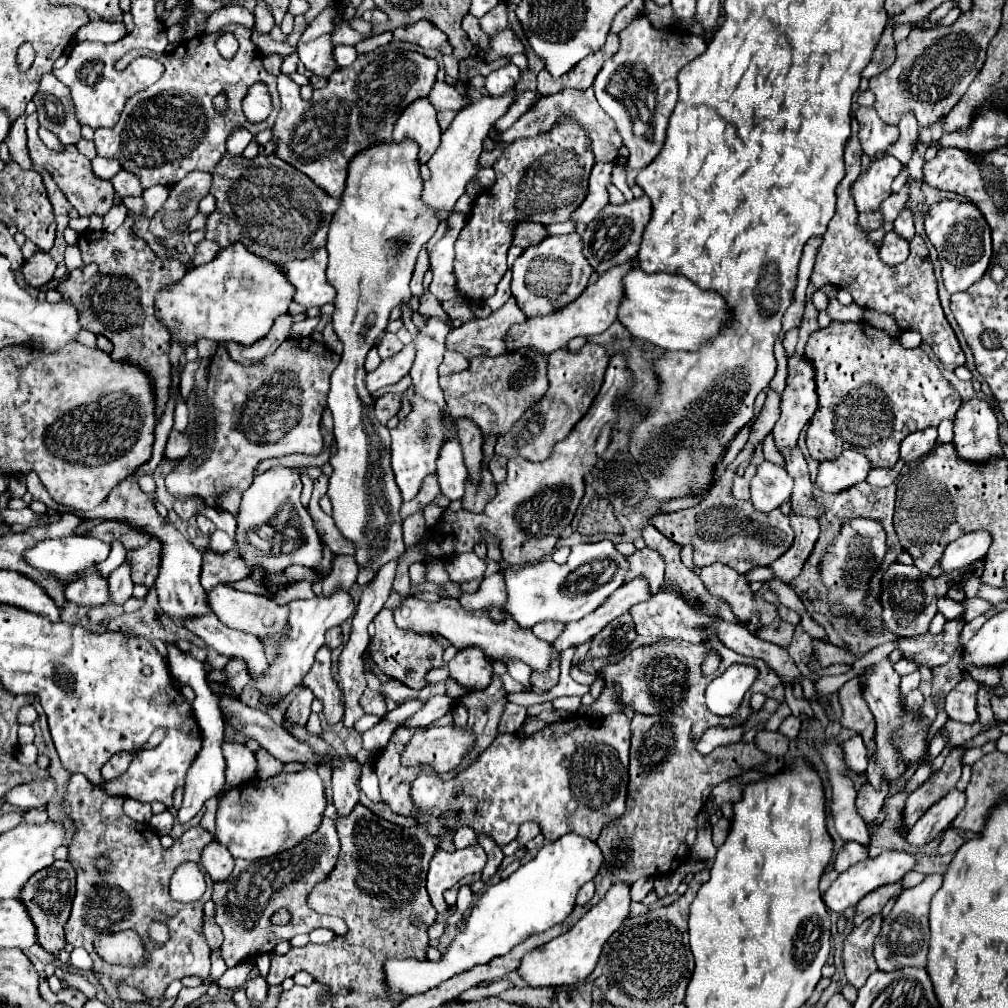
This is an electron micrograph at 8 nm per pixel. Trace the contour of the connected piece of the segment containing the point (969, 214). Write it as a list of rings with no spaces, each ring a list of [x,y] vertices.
[[[940,201],[938,205],[930,207],[930,213],[924,225],[926,225],[926,235],[930,243],[936,247],[938,253],[942,253],[938,255],[938,259],[942,263],[942,277],[948,293],[964,291],[986,273],[990,255],[992,255],[990,227],[974,203]]]

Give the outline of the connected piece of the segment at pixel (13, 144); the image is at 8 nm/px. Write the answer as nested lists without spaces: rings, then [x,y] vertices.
[[[26,115],[18,117],[12,123],[10,133],[6,137],[6,145],[10,149],[10,155],[12,155],[14,163],[18,163],[22,169],[32,167],[32,161],[28,157],[28,147],[26,147]]]

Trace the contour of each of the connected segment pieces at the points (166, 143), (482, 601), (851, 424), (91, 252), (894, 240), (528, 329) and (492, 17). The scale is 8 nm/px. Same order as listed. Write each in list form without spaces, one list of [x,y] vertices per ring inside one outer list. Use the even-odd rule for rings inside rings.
[[[228,27],[230,33],[234,33],[234,37],[240,43],[240,49],[236,51],[236,55],[232,59],[224,59],[218,49],[216,49],[216,35],[202,35],[202,37],[192,37],[188,41],[182,41],[172,53],[158,53],[158,61],[166,67],[166,71],[162,73],[162,77],[150,85],[148,89],[132,95],[126,101],[126,107],[120,115],[120,121],[112,127],[112,129],[98,129],[94,133],[94,143],[96,143],[96,151],[100,157],[108,157],[108,159],[116,159],[124,171],[134,173],[140,183],[142,189],[148,189],[152,185],[174,185],[178,183],[182,177],[186,177],[186,173],[190,171],[206,171],[210,173],[214,169],[214,165],[218,165],[220,157],[226,151],[226,139],[228,135],[236,129],[236,127],[244,127],[250,133],[258,135],[260,131],[268,129],[274,125],[276,117],[278,117],[278,109],[280,109],[280,93],[276,89],[276,77],[270,75],[264,65],[262,65],[262,55],[256,49],[256,45],[250,41],[252,31],[246,27]],[[256,81],[264,81],[270,89],[272,95],[272,113],[268,115],[266,121],[262,123],[250,123],[246,119],[246,115],[242,113],[242,99],[246,95],[246,89],[256,83]],[[220,91],[226,91],[228,95],[228,111],[224,115],[216,113],[212,107],[212,97],[216,97]]]
[[[502,571],[484,577],[478,591],[462,593],[458,601],[468,611],[482,609],[484,613],[490,613],[494,621],[504,621],[506,613],[502,613],[502,605],[506,605],[506,581],[502,581]]]
[[[836,323],[810,335],[804,357],[812,363],[816,377],[818,409],[806,433],[810,457],[816,461],[832,461],[844,449],[854,449],[872,461],[872,467],[892,467],[898,461],[900,441],[926,427],[938,427],[942,419],[954,419],[960,407],[958,391],[942,377],[936,363],[918,347],[904,349],[896,337],[872,327],[870,323]]]
[[[126,217],[126,221],[114,231],[84,231],[78,237],[78,247],[82,251],[84,263],[98,263],[100,273],[84,281],[82,269],[76,269],[58,285],[62,297],[74,301],[80,309],[80,323],[92,333],[102,333],[114,343],[112,359],[116,363],[128,363],[138,369],[144,369],[152,381],[156,395],[156,417],[160,421],[166,409],[166,397],[172,379],[172,363],[170,363],[170,333],[166,325],[156,317],[154,293],[168,287],[170,281],[180,281],[186,275],[186,265],[172,257],[158,257],[144,239],[136,237],[130,227],[134,219]],[[112,249],[120,251],[120,257],[112,257]]]
[[[890,231],[884,235],[878,253],[886,265],[898,265],[898,263],[906,261],[906,257],[908,257],[908,241],[904,241],[894,231]]]
[[[632,259],[622,267],[618,265],[614,269],[608,269],[606,273],[600,275],[600,279],[596,283],[588,285],[586,291],[576,301],[566,305],[564,309],[558,309],[556,313],[552,313],[548,317],[534,317],[534,319],[526,321],[524,325],[514,325],[506,337],[508,339],[508,351],[532,347],[538,353],[550,355],[550,353],[566,347],[568,341],[578,337],[578,335],[588,337],[588,335],[598,335],[598,333],[606,331],[616,321],[618,303],[622,303],[622,299],[624,299],[624,281],[622,279],[628,271],[632,271],[636,267],[638,267],[638,259]],[[530,341],[534,341],[534,345],[530,345]]]
[[[499,3],[492,11],[479,19],[481,29],[489,36],[505,29],[508,25],[507,6]]]

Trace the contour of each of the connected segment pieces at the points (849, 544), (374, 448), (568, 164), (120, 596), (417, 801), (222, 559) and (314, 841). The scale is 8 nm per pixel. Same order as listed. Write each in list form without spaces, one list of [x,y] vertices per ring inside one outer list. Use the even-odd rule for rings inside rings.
[[[862,517],[844,523],[840,535],[830,543],[822,559],[822,581],[828,587],[828,603],[834,613],[838,615],[854,613],[858,617],[864,613],[862,599],[868,591],[868,579],[878,569],[884,553],[886,553],[886,531],[882,523]]]
[[[406,137],[406,141],[390,141],[390,143],[382,143],[382,145],[372,145],[370,149],[364,149],[362,153],[358,153],[358,157],[354,157],[354,161],[350,163],[350,169],[348,169],[348,181],[346,181],[346,189],[342,193],[342,203],[338,207],[338,211],[334,213],[332,221],[330,221],[330,231],[328,231],[328,243],[326,243],[326,249],[328,249],[328,257],[330,257],[330,263],[328,263],[328,281],[336,287],[336,301],[334,301],[334,313],[332,313],[332,327],[336,331],[336,335],[340,337],[340,341],[344,343],[344,353],[342,353],[342,359],[338,363],[338,367],[334,369],[332,373],[332,385],[330,385],[330,393],[328,393],[328,409],[332,411],[334,415],[334,437],[336,437],[336,443],[338,443],[338,453],[330,457],[330,465],[334,467],[334,473],[330,475],[330,487],[328,487],[328,497],[332,501],[332,517],[336,521],[336,527],[340,529],[340,533],[354,541],[356,543],[356,561],[360,567],[372,567],[374,571],[378,571],[384,563],[404,555],[406,547],[402,543],[402,519],[398,515],[400,511],[400,503],[402,503],[402,497],[400,497],[400,489],[394,481],[394,473],[392,473],[392,467],[390,467],[390,433],[388,433],[388,427],[384,427],[376,415],[374,415],[374,397],[372,393],[366,389],[366,369],[364,369],[364,359],[370,351],[370,347],[376,343],[376,339],[384,333],[386,325],[388,325],[388,319],[390,319],[390,311],[394,309],[394,305],[406,301],[406,297],[412,297],[410,295],[410,277],[414,273],[414,265],[416,265],[416,259],[418,259],[418,253],[422,249],[422,245],[426,241],[430,241],[430,237],[436,233],[438,229],[438,217],[434,217],[434,213],[430,213],[430,209],[426,209],[426,205],[422,205],[422,175],[420,175],[420,161],[418,161],[418,143],[416,141],[410,141]]]
[[[562,117],[562,121],[558,121],[558,125],[552,125],[550,131],[546,131],[538,137],[516,139],[514,143],[510,143],[504,149],[502,157],[492,167],[496,171],[496,183],[490,189],[482,191],[482,195],[478,195],[478,199],[474,201],[474,207],[472,207],[472,215],[456,239],[454,273],[458,279],[458,283],[456,283],[458,291],[466,299],[476,301],[476,303],[492,297],[498,281],[504,277],[504,273],[508,269],[506,253],[512,245],[514,229],[516,229],[518,221],[534,221],[534,223],[542,223],[542,225],[568,221],[572,217],[574,209],[578,209],[578,205],[582,205],[582,201],[586,199],[586,181],[590,177],[592,167],[594,167],[594,153],[590,149],[590,135],[572,117]]]
[[[130,561],[122,563],[118,569],[110,573],[110,593],[112,593],[112,603],[126,603],[132,597],[132,587],[134,583],[130,581]]]
[[[614,713],[610,717],[604,717],[604,719],[592,719],[592,717],[584,717],[584,715],[570,715],[568,719],[564,721],[556,721],[556,723],[550,723],[546,725],[542,731],[538,731],[536,735],[528,737],[528,739],[520,739],[520,735],[498,735],[490,747],[484,749],[484,753],[478,755],[476,761],[472,761],[470,767],[466,767],[464,771],[460,771],[456,777],[452,777],[450,781],[442,781],[438,777],[432,777],[432,775],[420,775],[414,785],[412,785],[412,799],[414,799],[414,805],[418,807],[420,815],[418,815],[418,823],[420,825],[426,825],[428,831],[432,835],[442,835],[438,847],[440,849],[446,849],[446,851],[454,851],[454,845],[452,845],[452,837],[454,833],[444,833],[444,823],[438,819],[440,813],[444,811],[456,811],[458,817],[460,817],[460,823],[458,825],[470,825],[474,827],[476,833],[488,833],[492,835],[492,839],[504,847],[506,843],[514,841],[516,835],[518,835],[518,827],[524,823],[524,821],[536,821],[542,829],[542,835],[546,837],[546,841],[556,841],[560,839],[562,835],[566,833],[576,833],[576,835],[582,835],[582,837],[588,837],[592,841],[598,839],[600,831],[610,823],[610,821],[616,821],[618,817],[622,817],[622,813],[626,813],[626,793],[628,793],[628,783],[630,783],[630,775],[628,775],[628,759],[630,759],[630,721],[626,719],[624,713]]]
[[[206,549],[204,553],[204,563],[202,571],[212,571],[214,569],[214,579],[202,579],[202,587],[210,591],[218,583],[228,583],[228,581],[238,581],[248,577],[246,563],[236,551],[228,551],[224,555],[216,555]]]
[[[324,817],[316,833],[312,833],[310,837],[306,837],[306,841],[302,841],[302,845],[296,845],[286,853],[278,853],[274,857],[258,861],[236,859],[230,877],[226,881],[216,881],[212,891],[212,901],[216,905],[214,919],[224,933],[224,943],[220,951],[228,967],[238,965],[246,957],[254,957],[258,953],[270,953],[276,947],[276,943],[290,941],[298,933],[308,935],[318,927],[332,929],[336,935],[346,935],[346,923],[342,919],[314,913],[314,909],[306,905],[310,889],[314,889],[314,885],[318,885],[332,873],[338,861],[338,853],[340,853],[340,841],[336,833],[336,823],[334,819]],[[280,907],[290,909],[292,921],[284,927],[274,927],[270,925],[270,917]]]

